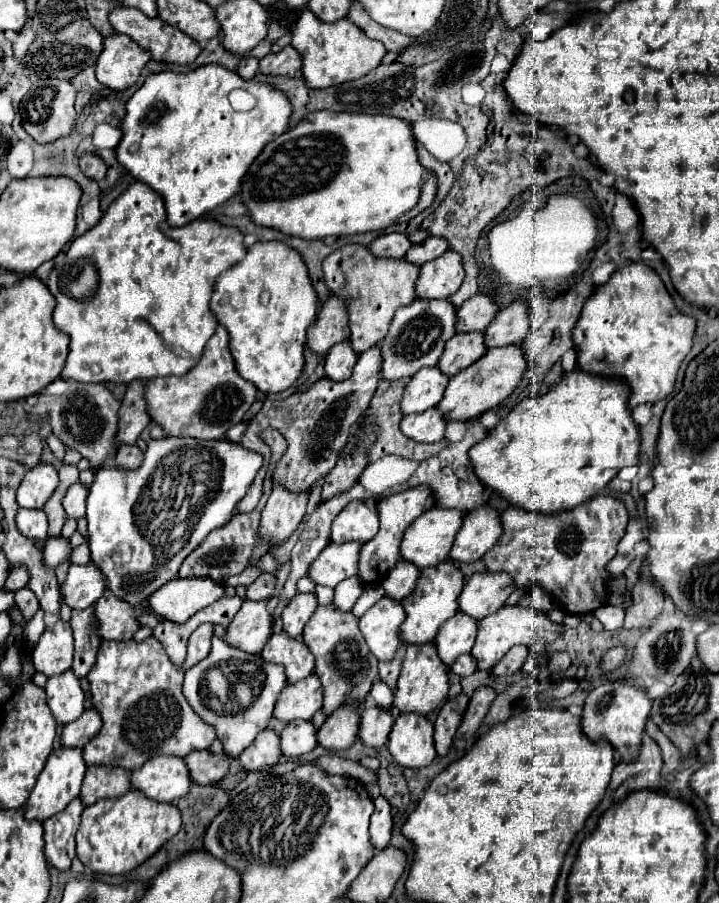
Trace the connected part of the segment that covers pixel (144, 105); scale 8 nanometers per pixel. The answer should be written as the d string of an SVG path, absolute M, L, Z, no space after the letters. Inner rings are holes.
M206 65L206 69L188 73L152 73L126 103L116 159L134 179L160 193L168 223L172 227L182 227L238 193L238 181L242 181L254 157L258 157L266 141L272 141L286 131L288 119L290 103L278 93L278 89L270 89L266 83L242 81L238 73L230 73L220 65Z

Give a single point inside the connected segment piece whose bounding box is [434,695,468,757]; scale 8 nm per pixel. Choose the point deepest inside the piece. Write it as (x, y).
(449, 717)

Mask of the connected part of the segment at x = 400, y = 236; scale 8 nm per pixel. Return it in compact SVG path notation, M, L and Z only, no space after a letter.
M388 233L388 235L380 235L378 239L374 239L368 245L368 251L374 257L390 257L390 259L402 259L406 255L406 251L410 249L410 241L404 233Z

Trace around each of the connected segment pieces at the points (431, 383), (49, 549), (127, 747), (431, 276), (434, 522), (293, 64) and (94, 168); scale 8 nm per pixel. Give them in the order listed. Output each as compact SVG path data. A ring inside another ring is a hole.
M420 369L406 385L404 395L400 399L402 415L422 413L430 407L436 407L444 389L448 385L448 377L438 373L438 369Z
M58 537L58 539L46 539L46 547L44 547L44 563L48 565L48 569L56 569L60 563L64 563L70 555L70 545L68 539Z
M202 623L190 637L188 641L188 655L186 661L176 667L162 643L156 637L148 637L144 641L102 641L100 649L98 649L98 657L96 663L92 667L92 671L88 673L88 681L90 681L90 695L92 695L92 707L100 713L102 717L102 729L84 745L82 749L82 757L86 765L114 765L114 767L122 767L126 771L134 771L138 767L142 767L148 759L152 759L154 755L176 755L176 757L184 757L194 749L206 749L216 737L214 737L214 729L210 729L186 703L186 697L182 695L182 677L186 673L186 669L190 669L192 665L196 665L198 661L202 661L208 653L210 653L210 639L214 635L212 623Z
M446 251L444 255L428 261L420 267L420 275L416 281L416 297L430 299L448 299L462 285L462 263L458 253Z
M432 507L430 511L422 513L404 531L404 537L402 537L402 543L400 543L400 557L408 563L414 563L418 569L434 567L434 565L446 561L448 553L450 553L450 545L454 543L454 537L458 533L458 529L462 527L462 519L464 519L464 513L458 513L456 509Z
M284 47L280 53L270 53L264 59L260 59L260 73L264 75L284 75L284 77L296 77L300 75L302 59L294 47Z
M82 155L78 159L80 163L80 169L82 173L88 177L88 179L94 179L94 181L102 181L106 177L106 163L98 157L98 155Z

